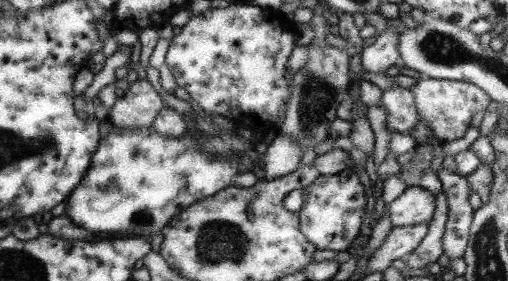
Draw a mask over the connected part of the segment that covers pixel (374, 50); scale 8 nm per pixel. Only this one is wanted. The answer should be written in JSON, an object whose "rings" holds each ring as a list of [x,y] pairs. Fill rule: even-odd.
{"rings":[[[399,18],[389,19],[387,29],[375,35],[375,41],[369,46],[362,46],[360,64],[363,72],[370,74],[385,74],[385,70],[393,64],[399,63],[397,51],[399,32],[401,32]]]}

